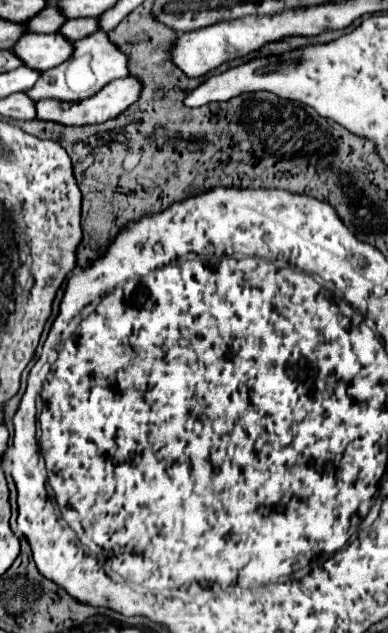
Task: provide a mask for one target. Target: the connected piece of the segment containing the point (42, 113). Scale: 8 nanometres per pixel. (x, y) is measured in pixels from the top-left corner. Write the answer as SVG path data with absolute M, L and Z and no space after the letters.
M127 76L127 78L119 78L109 82L105 88L101 88L95 96L85 98L81 102L71 102L69 110L61 108L61 102L57 100L39 100L37 102L37 118L41 120L51 120L51 122L59 122L63 126L85 126L85 124L101 124L107 122L119 114L123 114L131 104L135 104L141 96L143 90L143 82L137 76Z

